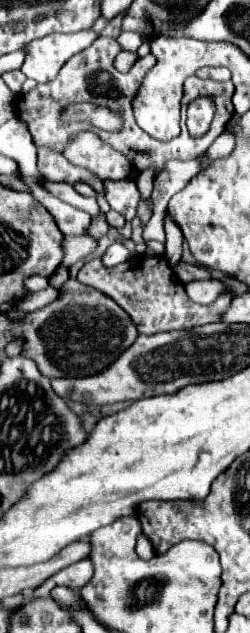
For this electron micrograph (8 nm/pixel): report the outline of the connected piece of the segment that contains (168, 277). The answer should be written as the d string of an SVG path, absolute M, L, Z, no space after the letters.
M143 255L137 259L129 259L117 267L105 267L101 257L95 257L81 267L77 279L81 283L91 285L91 287L103 291L105 295L109 295L121 309L127 311L127 315L137 325L137 331L145 333L145 335L153 335L153 333L161 333L161 331L193 329L197 325L207 325L207 323L219 323L223 313L229 309L229 301L231 301L229 295L221 295L211 305L193 303L187 297L183 283L173 273L167 259L155 257L155 255L151 255L151 257Z

